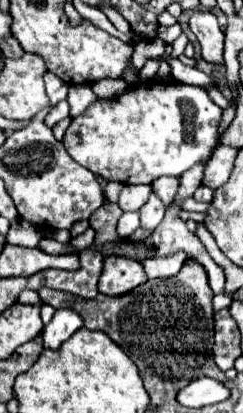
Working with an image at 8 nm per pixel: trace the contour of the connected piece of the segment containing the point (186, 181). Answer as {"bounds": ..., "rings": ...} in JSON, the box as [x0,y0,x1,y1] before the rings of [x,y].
{"bounds":[176,164,204,202],"rings":[[[196,164],[196,168],[190,168],[188,172],[184,172],[184,176],[180,178],[180,188],[178,188],[178,194],[176,194],[176,202],[194,194],[196,188],[202,184],[202,176],[204,176],[204,164]]]}

